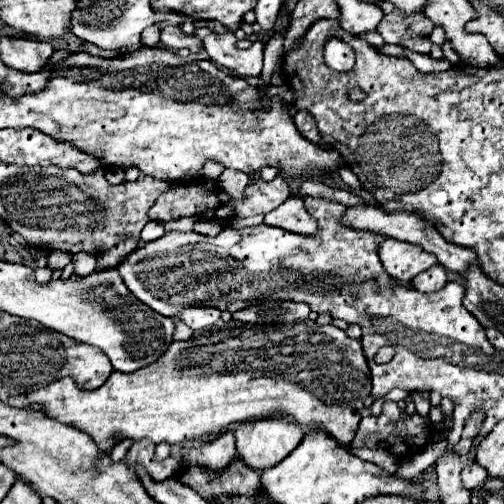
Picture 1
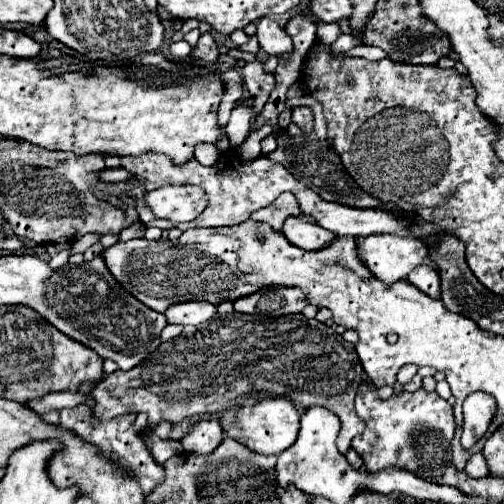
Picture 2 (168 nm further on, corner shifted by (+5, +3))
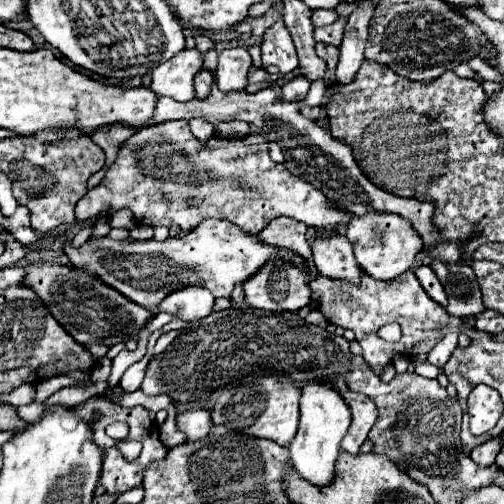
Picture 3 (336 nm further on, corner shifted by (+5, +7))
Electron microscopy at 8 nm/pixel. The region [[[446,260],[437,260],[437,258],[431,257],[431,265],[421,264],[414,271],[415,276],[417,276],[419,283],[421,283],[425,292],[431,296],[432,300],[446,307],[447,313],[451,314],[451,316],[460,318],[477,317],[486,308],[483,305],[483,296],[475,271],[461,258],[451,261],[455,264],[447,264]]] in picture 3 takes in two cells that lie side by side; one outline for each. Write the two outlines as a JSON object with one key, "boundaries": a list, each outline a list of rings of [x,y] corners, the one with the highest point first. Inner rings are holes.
{"boundaries":[[[[431,257],[430,268],[435,272],[446,293],[447,313],[460,318],[477,317],[486,310],[475,271],[461,258],[447,264]]],[[[421,264],[415,271],[415,276],[419,279],[419,283],[425,289],[425,292],[431,296],[432,300],[447,307],[448,299],[446,293],[441,285],[439,279],[435,275],[435,272],[425,264]]]]}

